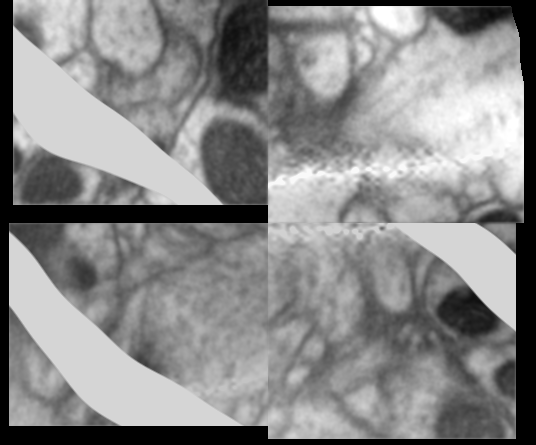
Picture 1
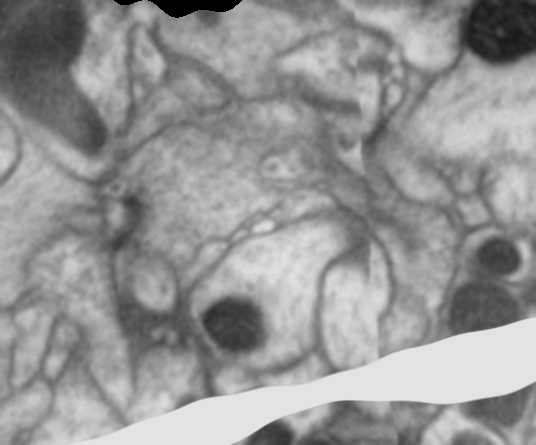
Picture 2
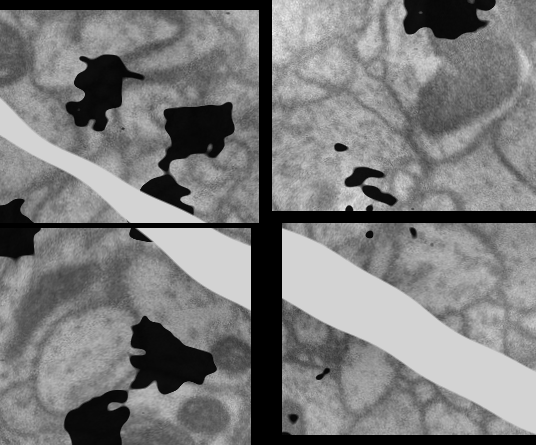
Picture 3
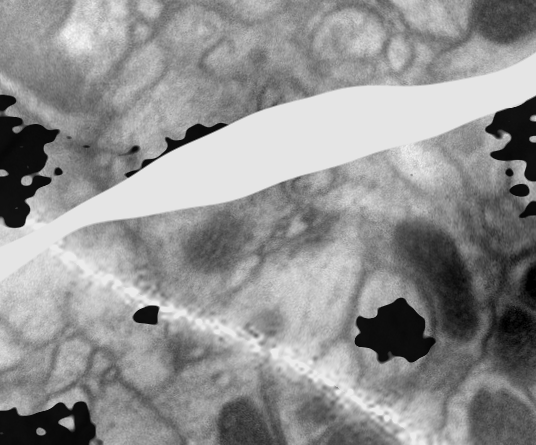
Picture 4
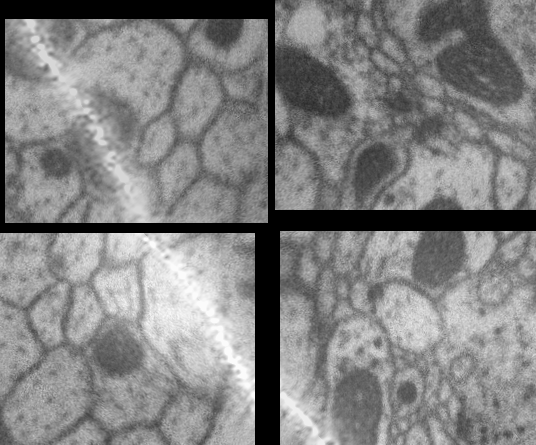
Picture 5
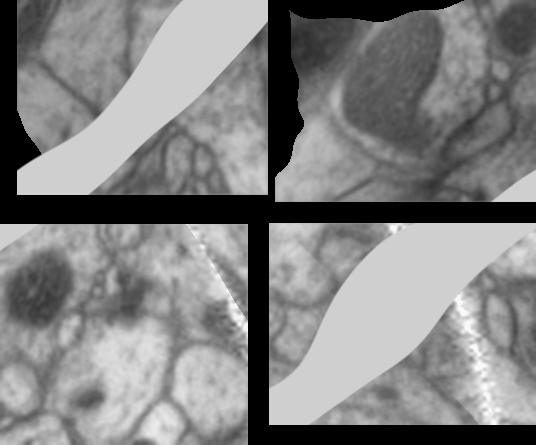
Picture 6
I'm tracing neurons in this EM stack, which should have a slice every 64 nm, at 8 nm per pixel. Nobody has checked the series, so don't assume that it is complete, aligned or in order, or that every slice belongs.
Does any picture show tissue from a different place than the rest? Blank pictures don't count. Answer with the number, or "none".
5

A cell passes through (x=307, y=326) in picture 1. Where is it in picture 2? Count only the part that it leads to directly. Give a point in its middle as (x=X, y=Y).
(x=39, y=325)

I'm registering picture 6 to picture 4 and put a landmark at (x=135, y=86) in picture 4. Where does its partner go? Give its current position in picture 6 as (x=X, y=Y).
(x=485, y=142)

